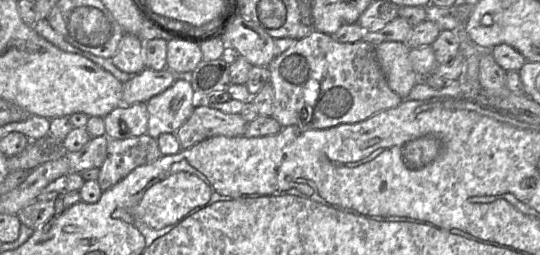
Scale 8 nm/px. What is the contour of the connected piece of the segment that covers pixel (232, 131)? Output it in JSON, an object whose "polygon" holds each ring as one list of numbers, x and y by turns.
{"polygon":[[198,101,190,117,176,131,182,149,214,136,237,137,245,132,247,122,240,114,226,114]]}

